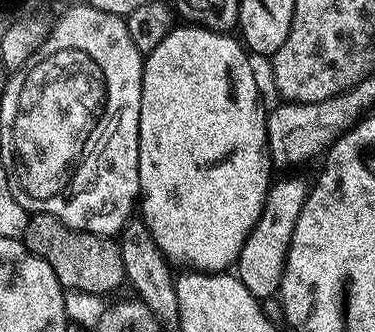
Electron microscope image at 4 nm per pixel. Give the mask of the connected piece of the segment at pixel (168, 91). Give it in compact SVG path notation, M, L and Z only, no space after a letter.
M177 24L159 43L159 48L144 55L141 67L141 103L139 104L139 214L146 228L155 236L155 244L170 260L182 258L186 267L202 272L225 272L236 263L239 252L255 224L259 212L263 212L265 197L271 185L269 170L271 163L265 148L266 111L261 111L261 98L257 95L257 78L253 75L253 66L246 47L236 37L219 30L208 30L205 26Z

